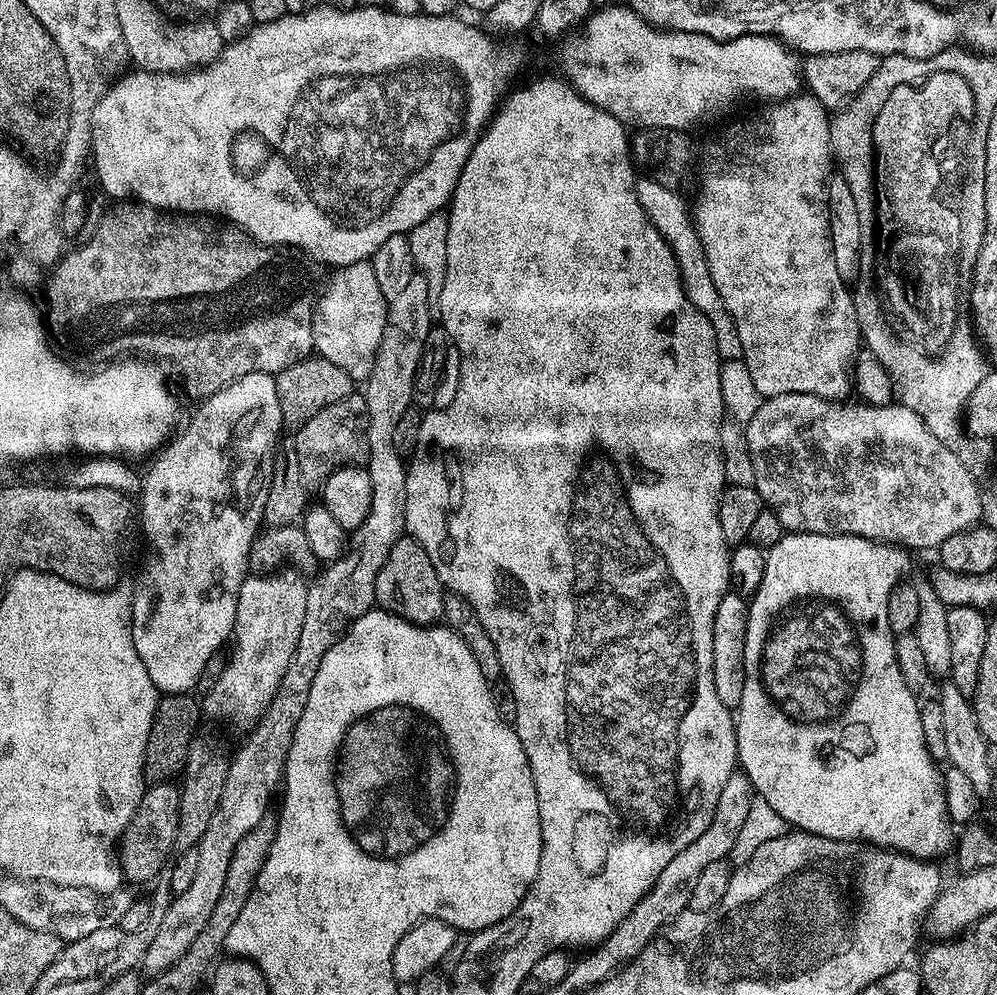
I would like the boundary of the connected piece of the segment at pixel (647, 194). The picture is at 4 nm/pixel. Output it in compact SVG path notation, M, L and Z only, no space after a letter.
M651 186L637 187L636 197L642 210L648 215L648 220L658 230L658 234L668 244L674 258L677 270L680 272L680 283L684 285L684 293L694 302L694 306L714 326L716 345L724 360L739 360L742 357L742 341L738 338L738 330L734 326L734 318L726 310L718 290L714 290L714 282L710 278L710 266L706 262L706 254L702 250L702 242L696 233L692 222L689 205L684 205L682 197L672 188Z

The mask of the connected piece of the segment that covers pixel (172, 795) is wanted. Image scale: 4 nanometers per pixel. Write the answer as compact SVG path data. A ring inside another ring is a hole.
M175 783L145 787L144 797L138 802L138 810L134 810L134 818L130 818L124 835L118 841L118 863L125 881L148 880L160 871L165 871L176 847L179 809L180 790Z

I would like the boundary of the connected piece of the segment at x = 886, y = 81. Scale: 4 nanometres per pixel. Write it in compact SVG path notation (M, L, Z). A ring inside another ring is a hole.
M890 55L881 59L879 68L874 72L870 81L854 96L843 108L839 109L830 120L831 148L833 159L837 165L842 164L843 175L847 185L850 186L854 202L857 203L857 211L861 219L875 215L876 203L873 192L875 191L875 163L872 161L872 150L869 145L858 146L863 136L876 124L878 113L885 106L887 96L897 86L916 85L925 81L931 74L931 61L906 58L905 55Z

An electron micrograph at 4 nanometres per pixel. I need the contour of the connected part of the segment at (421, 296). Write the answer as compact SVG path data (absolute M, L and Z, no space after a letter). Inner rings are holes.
M417 274L410 278L410 283L393 300L388 301L388 317L378 354L374 358L374 370L370 370L368 379L362 384L362 395L368 407L366 467L372 491L370 514L366 514L366 522L351 533L344 555L331 561L325 567L328 569L324 573L321 571L315 577L317 580L308 584L306 619L302 622L302 634L298 634L294 658L290 658L290 666L286 666L286 674L282 674L278 694L274 694L258 723L245 735L249 736L237 750L236 757L228 760L222 798L218 798L210 826L206 826L206 834L202 834L200 843L196 845L198 867L194 882L171 897L173 900L169 902L168 909L161 914L160 921L159 916L155 921L156 929L151 929L148 949L142 961L142 968L148 971L149 977L174 966L174 962L186 954L186 946L192 945L202 926L206 926L214 906L218 906L218 897L222 895L222 885L226 882L226 870L230 870L230 858L238 842L242 842L244 835L266 815L272 791L281 787L294 730L298 726L298 718L302 718L302 710L306 710L308 691L310 686L314 686L314 674L318 674L318 666L322 658L326 658L326 650L330 650L336 639L355 620L362 618L362 614L372 611L376 604L378 570L382 570L382 562L386 562L390 546L394 546L394 542L398 542L406 532L406 478L409 470L398 450L394 450L392 435L402 414L413 407L416 371L426 346L426 334L433 326L434 309L429 303L426 279Z

